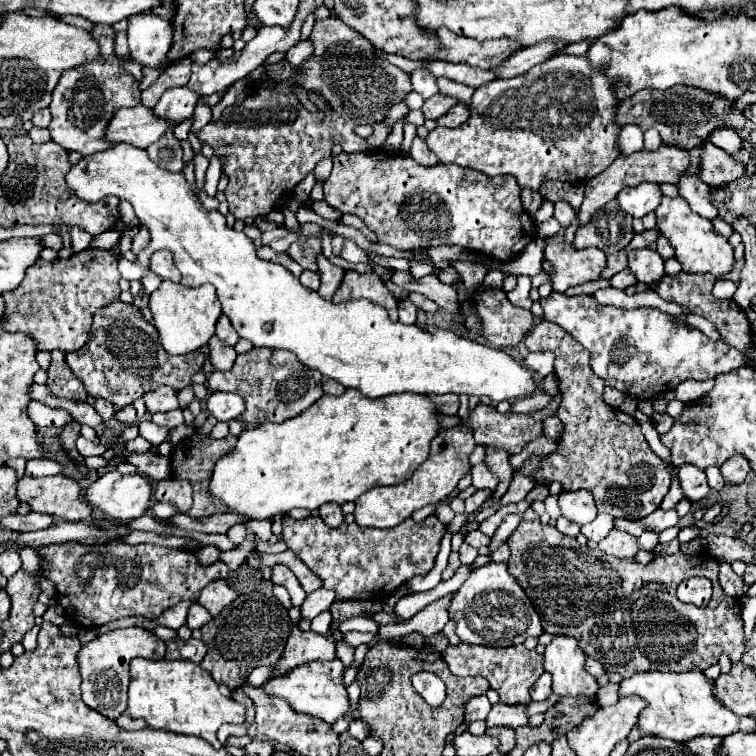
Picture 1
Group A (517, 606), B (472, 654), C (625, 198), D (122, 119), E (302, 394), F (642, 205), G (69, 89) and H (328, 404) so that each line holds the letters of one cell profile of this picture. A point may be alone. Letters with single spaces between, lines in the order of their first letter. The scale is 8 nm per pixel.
A
B
C F
D
E
G
H

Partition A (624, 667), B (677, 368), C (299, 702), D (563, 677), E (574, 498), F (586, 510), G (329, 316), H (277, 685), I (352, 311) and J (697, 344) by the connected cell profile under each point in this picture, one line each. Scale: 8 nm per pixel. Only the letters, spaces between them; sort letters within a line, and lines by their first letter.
A
B J
C H
D
E F
G I

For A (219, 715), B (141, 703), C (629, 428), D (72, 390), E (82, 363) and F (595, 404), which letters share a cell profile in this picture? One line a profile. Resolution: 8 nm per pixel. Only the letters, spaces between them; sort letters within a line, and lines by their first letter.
A B
C F
D
E

